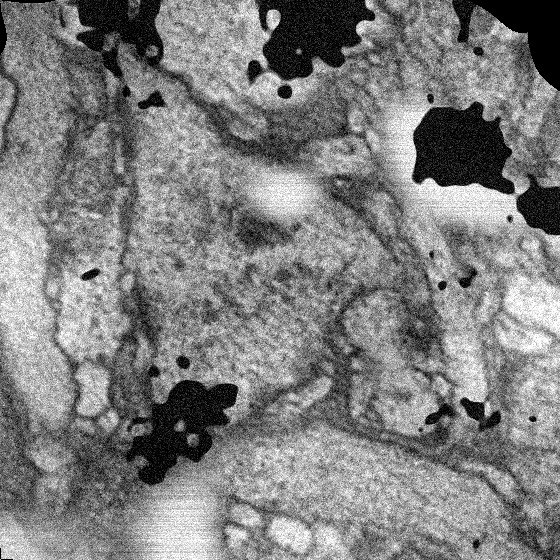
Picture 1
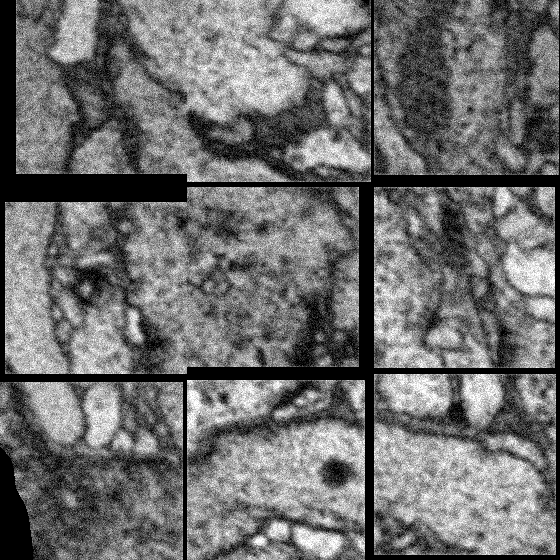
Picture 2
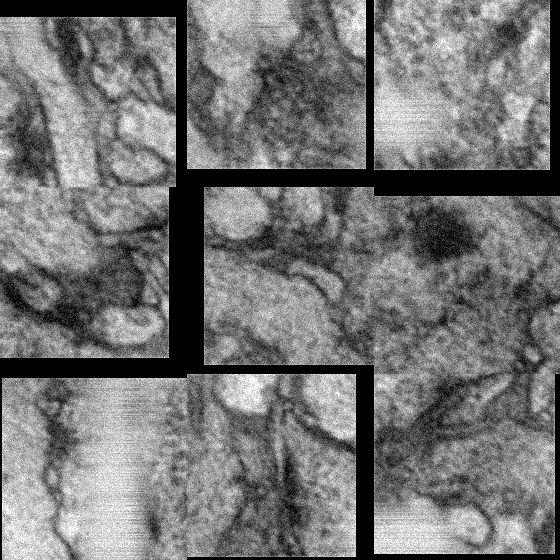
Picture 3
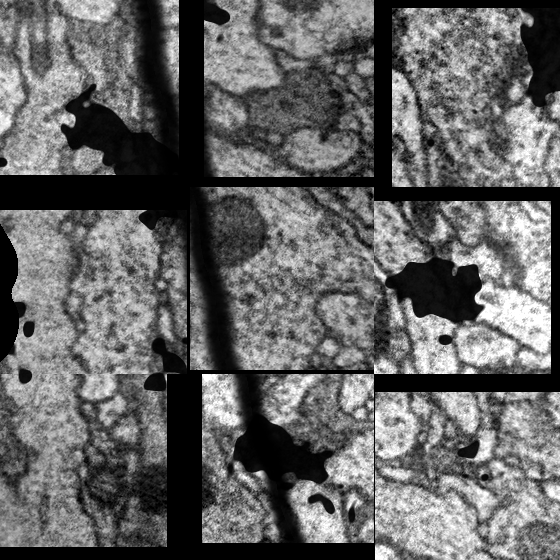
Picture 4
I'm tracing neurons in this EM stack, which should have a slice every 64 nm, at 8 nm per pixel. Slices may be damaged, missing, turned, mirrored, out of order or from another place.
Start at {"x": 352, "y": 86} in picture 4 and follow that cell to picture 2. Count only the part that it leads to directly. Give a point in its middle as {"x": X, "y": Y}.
{"x": 356, "y": 102}

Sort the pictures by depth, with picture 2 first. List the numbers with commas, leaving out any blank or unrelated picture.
2, 1, 3, 4

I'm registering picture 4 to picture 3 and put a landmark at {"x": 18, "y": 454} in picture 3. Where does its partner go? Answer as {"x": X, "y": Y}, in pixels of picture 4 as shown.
{"x": 40, "y": 282}

